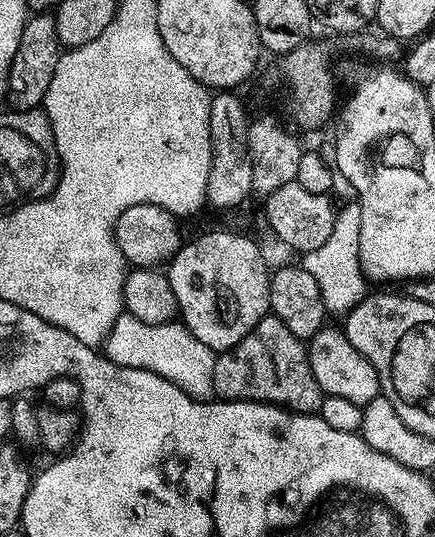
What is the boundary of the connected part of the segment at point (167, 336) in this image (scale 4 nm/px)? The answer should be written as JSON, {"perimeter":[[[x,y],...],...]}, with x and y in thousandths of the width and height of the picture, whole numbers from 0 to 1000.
{"perimeter":[[[290,585],[271,588],[241,635],[241,661],[248,670],[257,670],[283,685],[331,685],[352,696],[361,696],[370,704],[398,711],[421,730],[432,730],[448,745],[483,747],[494,737],[490,682],[499,657],[480,644],[471,644],[471,639],[455,635],[418,600],[336,603]]]}

